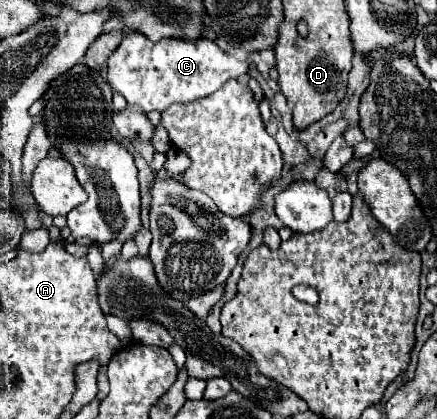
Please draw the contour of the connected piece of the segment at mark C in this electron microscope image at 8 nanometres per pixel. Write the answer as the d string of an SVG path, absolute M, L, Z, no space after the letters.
M129 33L123 37L119 49L109 57L109 69L105 73L107 83L119 91L121 95L125 95L127 103L131 105L139 105L145 113L157 109L157 111L165 111L169 105L173 103L189 103L201 97L207 97L211 93L215 93L225 81L229 79L239 79L243 75L247 75L247 61L239 61L231 55L227 55L223 49L219 49L219 45L215 41L209 39L197 39L197 41L187 41L187 39L161 39L157 43L149 41L145 35L141 33Z

